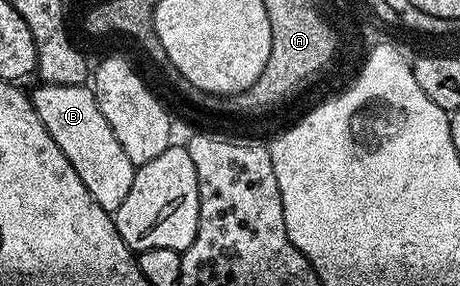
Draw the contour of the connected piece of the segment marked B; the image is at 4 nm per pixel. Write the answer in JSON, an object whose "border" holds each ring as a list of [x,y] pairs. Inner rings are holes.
{"border":[[[41,83],[40,88],[31,89],[30,99],[42,126],[58,142],[58,150],[66,154],[70,166],[78,178],[82,178],[82,186],[90,190],[90,198],[102,206],[109,214],[114,214],[118,206],[122,206],[126,194],[134,183],[137,165],[126,158],[126,150],[122,150],[122,142],[114,138],[114,130],[110,130],[110,122],[102,118],[102,110],[98,110],[96,93],[88,86],[54,86]]]}

